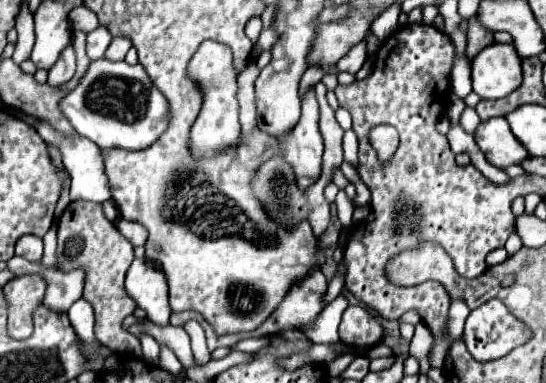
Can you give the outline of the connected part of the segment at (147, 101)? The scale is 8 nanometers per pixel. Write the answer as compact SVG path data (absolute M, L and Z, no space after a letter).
M109 61L109 77L83 77L77 89L61 101L61 109L75 131L101 149L149 149L167 131L169 121L167 99L151 83L143 65L129 65L125 61Z

